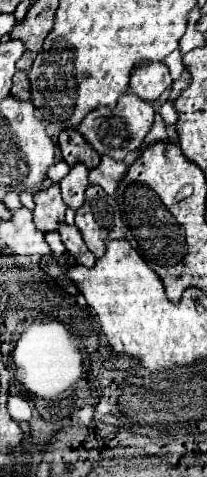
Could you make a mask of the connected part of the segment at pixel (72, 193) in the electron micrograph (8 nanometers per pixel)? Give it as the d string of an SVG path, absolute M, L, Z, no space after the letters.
M84 164L72 166L70 174L60 180L62 198L64 198L66 206L72 208L74 212L76 212L76 208L82 208L82 204L84 204L84 192L86 192L88 184L90 184L88 182L88 168Z

